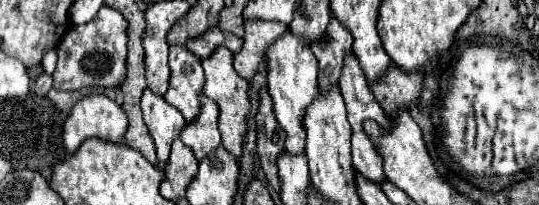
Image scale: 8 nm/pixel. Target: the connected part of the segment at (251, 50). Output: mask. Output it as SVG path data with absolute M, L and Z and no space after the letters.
M245 19L245 35L243 47L239 53L233 55L233 67L243 75L247 81L255 75L257 65L263 61L263 51L283 35L287 25L279 21L263 21L263 19Z

